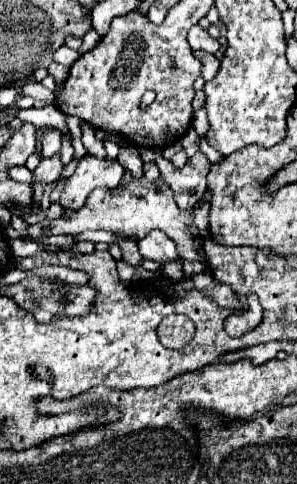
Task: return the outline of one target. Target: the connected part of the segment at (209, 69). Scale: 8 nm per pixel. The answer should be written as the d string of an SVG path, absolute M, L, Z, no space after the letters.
M193 51L193 55L199 57L201 63L203 63L203 71L201 71L203 79L205 79L205 81L211 81L211 79L217 75L219 59L217 59L215 55L211 55L211 53L203 53L203 51Z

